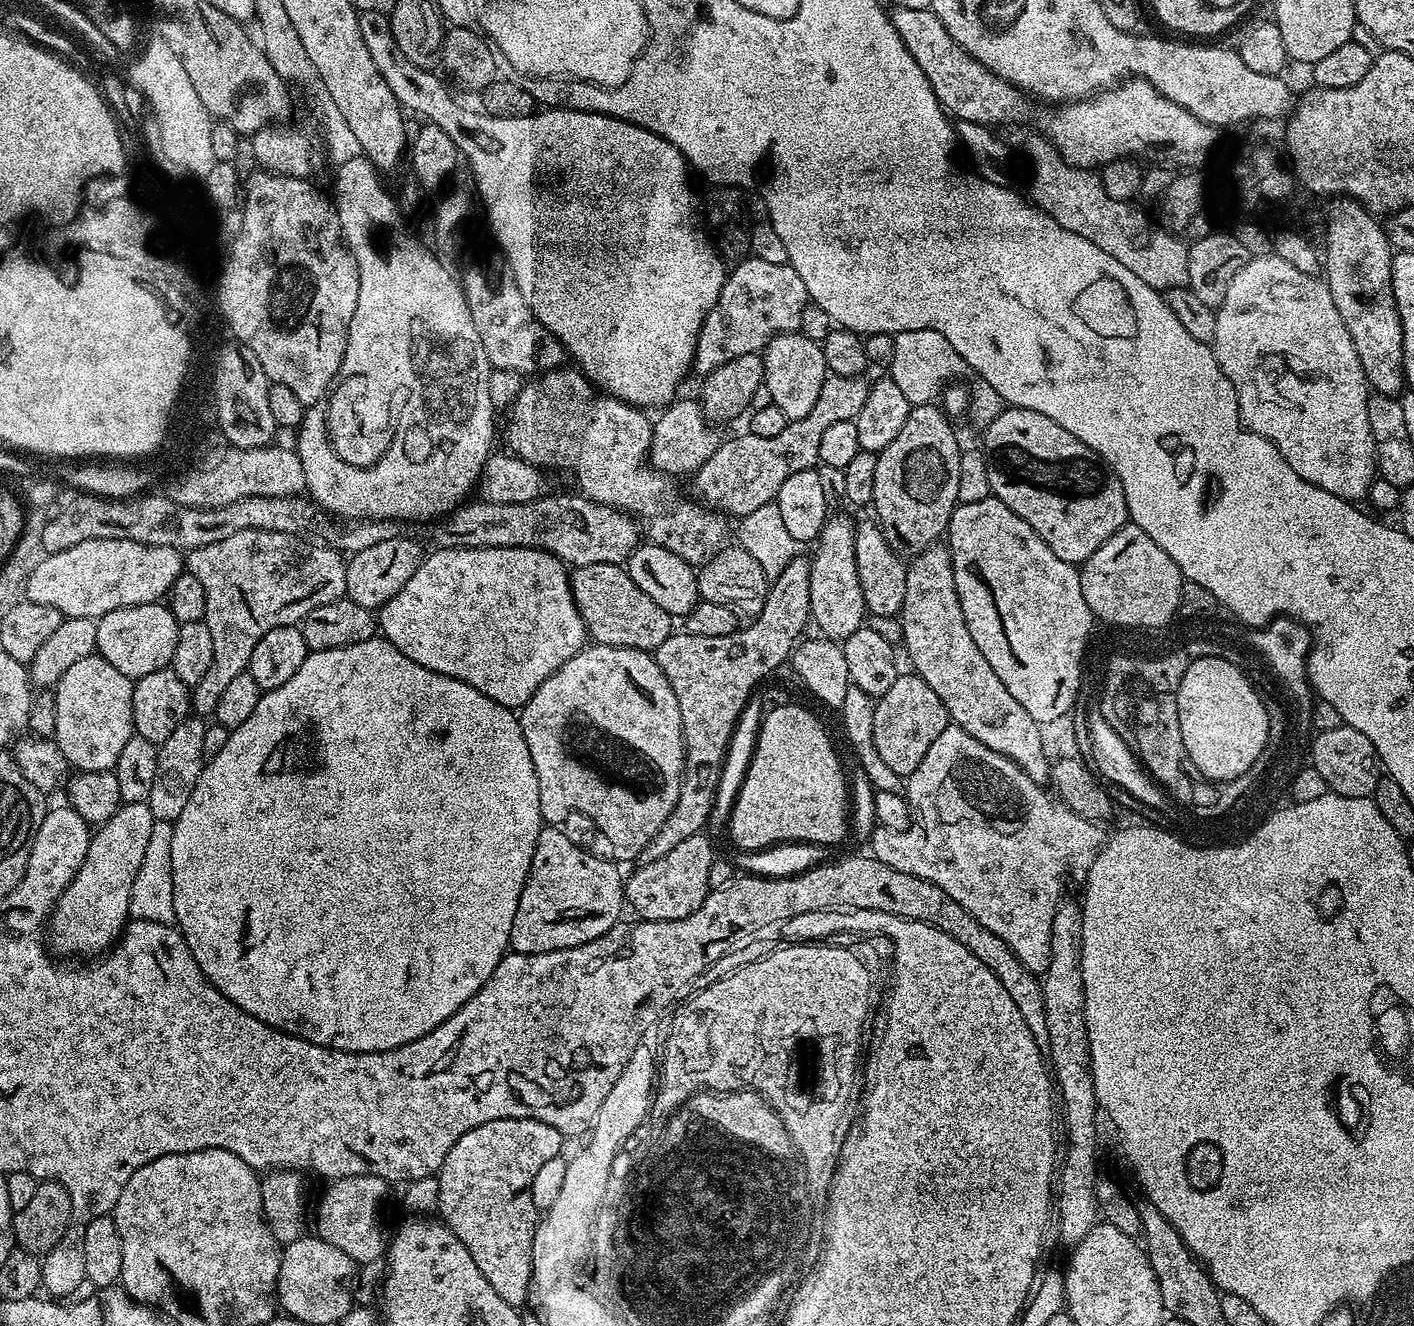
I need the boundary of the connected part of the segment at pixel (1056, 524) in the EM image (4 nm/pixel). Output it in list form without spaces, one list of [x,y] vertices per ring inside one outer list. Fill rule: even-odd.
[[[1005,407],[1004,412],[983,429],[982,436],[992,495],[1006,502],[1022,522],[1030,522],[1034,534],[1038,534],[1062,562],[1083,565],[1106,538],[1129,523],[1126,494],[1122,494],[1120,479],[1086,442],[1078,442],[1070,430],[1062,430],[1062,426],[1046,418],[1046,414]]]

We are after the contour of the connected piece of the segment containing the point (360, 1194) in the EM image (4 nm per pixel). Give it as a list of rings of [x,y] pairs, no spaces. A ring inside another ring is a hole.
[[[362,1174],[333,1180],[327,1187],[320,1205],[314,1208],[315,1235],[330,1242],[330,1246],[338,1246],[342,1254],[350,1254],[350,1258],[360,1266],[383,1257],[390,1243],[386,1232],[384,1236],[384,1203],[388,1200],[389,1181]]]

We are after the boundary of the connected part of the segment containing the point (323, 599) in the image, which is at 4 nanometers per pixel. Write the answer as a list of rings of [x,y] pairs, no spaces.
[[[238,530],[238,534],[230,534],[230,538],[222,538],[222,542],[210,542],[210,546],[198,546],[193,552],[187,553],[186,570],[191,576],[198,578],[198,582],[202,582],[202,590],[206,590],[206,614],[203,621],[210,630],[210,639],[214,641],[214,662],[210,662],[202,682],[194,685],[190,692],[191,711],[201,718],[211,717],[215,713],[220,695],[224,692],[225,687],[234,678],[238,678],[238,674],[248,670],[250,654],[254,654],[254,646],[258,646],[258,642],[262,642],[262,638],[266,638],[266,634],[270,634],[270,630],[278,630],[282,626],[299,625],[300,621],[306,618],[306,614],[310,614],[310,610],[318,610],[318,606],[326,606],[326,602],[343,600],[346,596],[346,560],[341,553],[320,542],[309,542],[298,536],[278,534],[270,530]]]

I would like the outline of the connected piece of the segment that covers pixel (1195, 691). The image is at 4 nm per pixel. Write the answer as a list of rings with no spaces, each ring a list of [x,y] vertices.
[[[1209,656],[1188,672],[1181,689],[1181,723],[1189,751],[1195,757],[1196,764],[1208,773],[1210,781],[1238,778],[1254,766],[1255,760],[1269,743],[1266,706],[1244,668],[1224,656]]]

